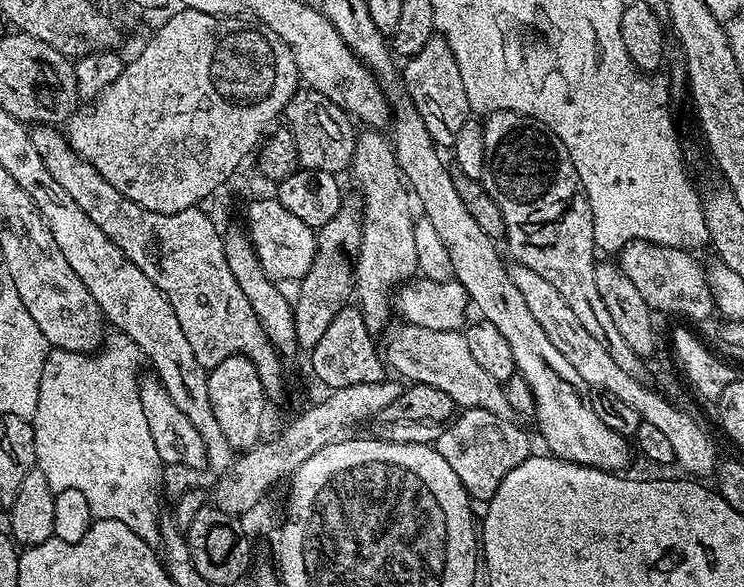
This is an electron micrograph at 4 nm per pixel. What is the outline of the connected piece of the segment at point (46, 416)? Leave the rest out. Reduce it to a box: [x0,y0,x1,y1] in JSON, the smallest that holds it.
[30,330,162,546]

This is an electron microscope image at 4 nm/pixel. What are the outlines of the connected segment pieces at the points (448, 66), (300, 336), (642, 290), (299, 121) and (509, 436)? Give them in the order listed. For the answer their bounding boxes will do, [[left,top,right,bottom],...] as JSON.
[[402,34,470,149],[294,199,362,350],[618,240,714,320],[282,86,358,174],[435,408,533,502]]

